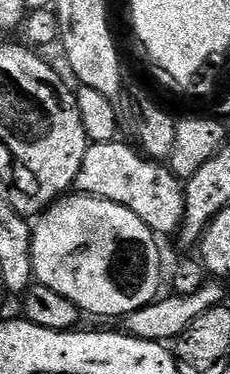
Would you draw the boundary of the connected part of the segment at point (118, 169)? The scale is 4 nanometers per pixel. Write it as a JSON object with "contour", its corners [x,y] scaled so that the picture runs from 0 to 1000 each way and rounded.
{"contour":[[[509,369],[378,390],[322,500],[404,532],[539,548],[539,559],[591,570],[591,580],[609,580],[609,591],[626,591],[626,602],[643,602],[674,631],[709,634],[752,618],[761,626],[787,610],[809,524],[796,481],[761,473],[735,444],[635,422],[596,390],[561,393]]]}

